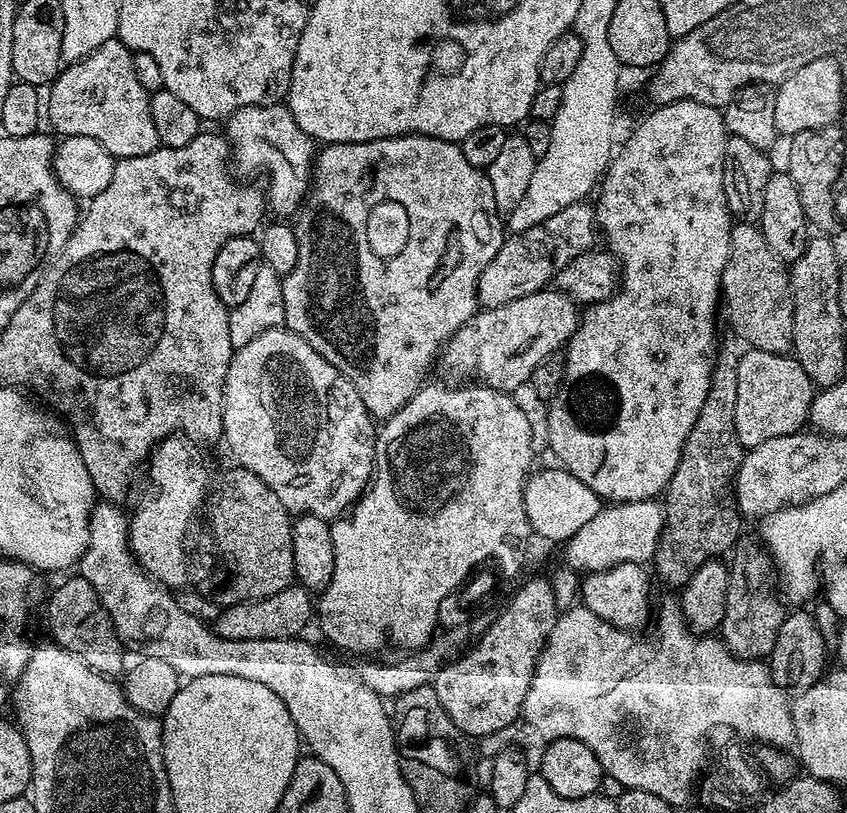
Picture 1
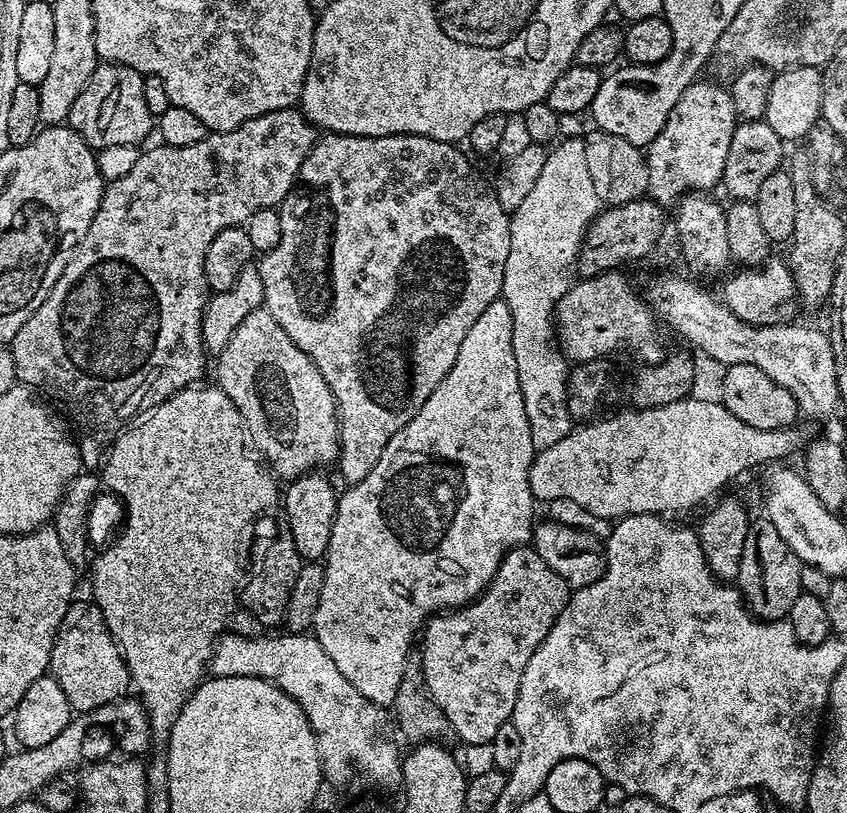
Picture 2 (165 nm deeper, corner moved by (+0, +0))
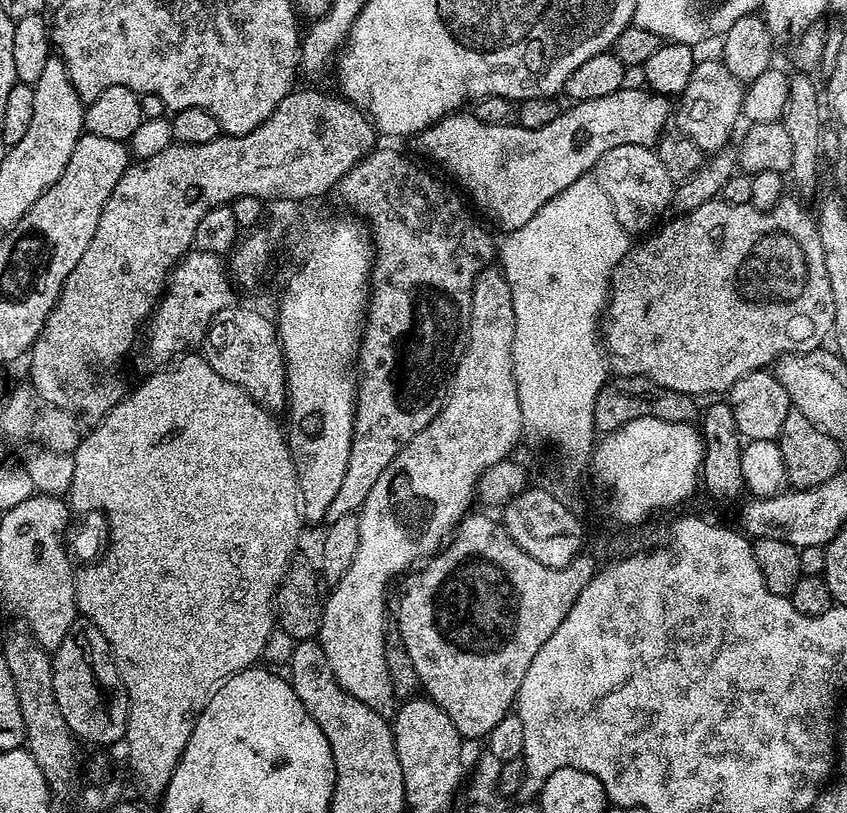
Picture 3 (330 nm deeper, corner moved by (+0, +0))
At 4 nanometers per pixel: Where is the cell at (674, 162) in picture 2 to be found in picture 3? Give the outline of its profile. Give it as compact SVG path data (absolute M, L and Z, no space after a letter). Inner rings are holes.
M701 59L692 72L686 90L678 97L680 109L675 109L674 124L679 131L684 132L705 154L715 154L725 147L724 144L732 136L736 128L736 119L741 119L744 110L744 88L742 81L734 78L724 65L723 59Z

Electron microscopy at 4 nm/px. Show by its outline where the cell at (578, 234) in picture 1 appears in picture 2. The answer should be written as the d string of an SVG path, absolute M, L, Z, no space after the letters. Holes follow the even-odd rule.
M651 198L605 207L588 227L584 242L580 245L579 275L584 278L596 276L600 272L610 272L624 266L620 264L628 264L631 260L650 255L664 232L664 212L665 209Z

